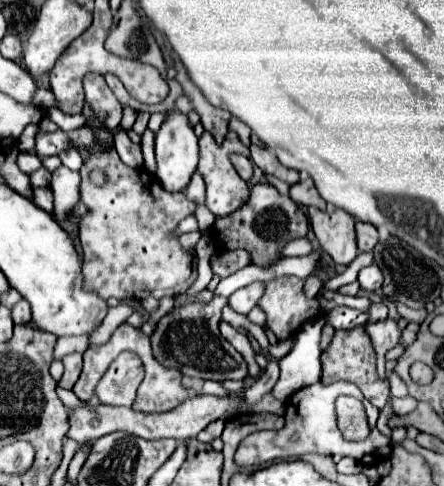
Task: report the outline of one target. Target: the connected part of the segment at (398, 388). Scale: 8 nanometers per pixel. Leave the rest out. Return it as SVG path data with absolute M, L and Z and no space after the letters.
M395 372L389 374L389 384L391 384L391 396L393 396L393 398L403 398L403 396L407 396L407 386L405 386L405 382L403 382Z

